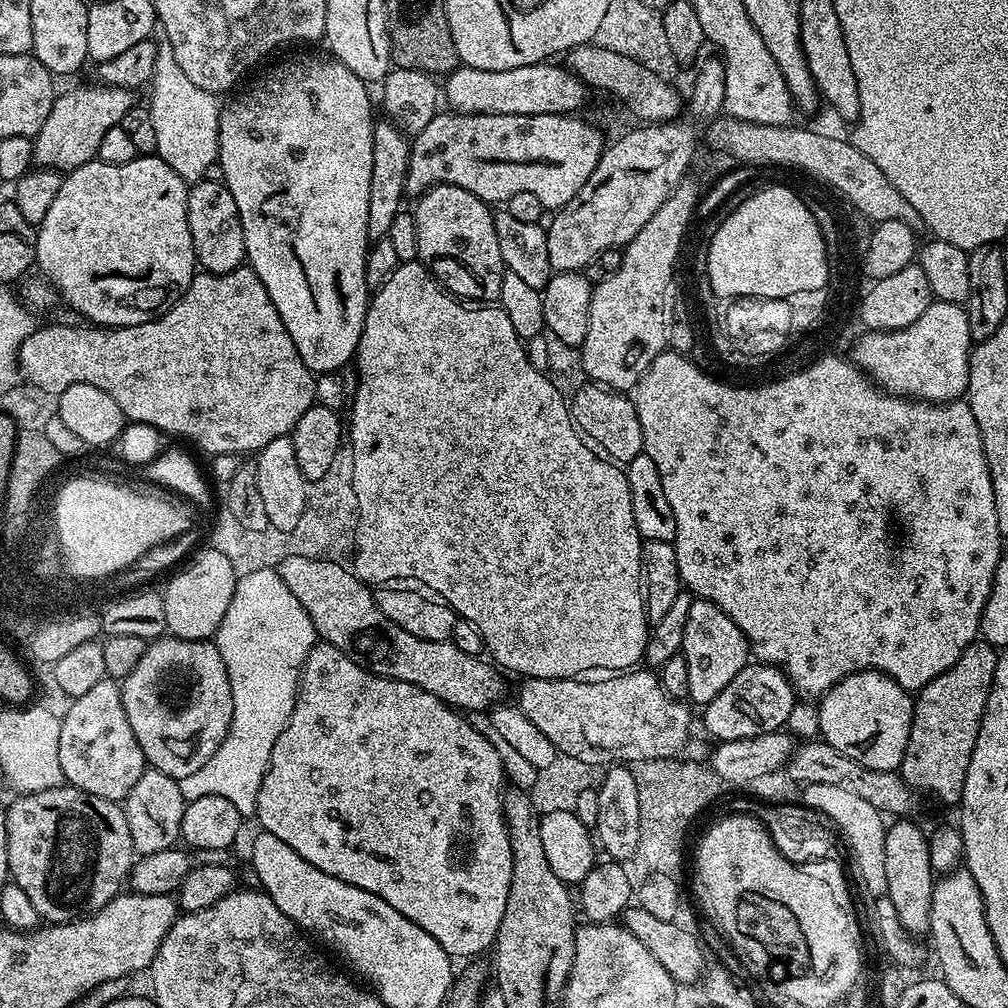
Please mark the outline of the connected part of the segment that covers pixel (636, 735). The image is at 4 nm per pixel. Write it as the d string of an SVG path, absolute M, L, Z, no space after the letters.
M624 670L619 674L608 674L603 678L605 680L592 680L596 678L569 678L567 680L547 680L546 678L528 678L523 681L524 685L520 688L520 700L518 707L522 710L522 714L526 714L526 718L530 718L530 722L534 722L534 726L538 726L538 730L542 730L542 734L546 734L546 738L550 738L550 742L563 755L574 758L578 762L595 766L595 764L604 764L603 766L620 766L625 762L639 762L642 760L671 760L680 758L685 755L684 747L688 744L688 739L692 736L692 712L684 700L675 700L670 694L666 694L666 690L660 684L659 675L652 670Z

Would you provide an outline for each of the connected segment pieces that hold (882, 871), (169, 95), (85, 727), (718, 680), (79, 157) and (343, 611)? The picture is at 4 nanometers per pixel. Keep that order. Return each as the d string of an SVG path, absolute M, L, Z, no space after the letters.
M809 784L803 789L802 803L806 808L812 808L822 813L829 822L848 839L852 847L852 856L856 859L856 868L860 871L860 880L869 892L869 897L875 898L887 893L886 886L886 820L885 817L870 802L858 798L851 790L842 790L842 786L826 786L825 784Z
M161 39L156 45L156 61L154 75L150 81L152 101L146 107L153 119L157 148L155 155L163 158L166 166L178 174L185 184L191 186L209 175L208 167L217 163L218 126L220 125L221 105L216 104L217 97L213 93L202 90L202 86L194 86L186 74L182 74L182 66L174 58L174 50L170 42Z
M105 678L69 704L72 705L62 712L58 734L58 762L62 762L65 781L84 794L123 802L134 782L142 778L146 761L138 738L134 738L134 730L130 730L120 684L115 679Z
M693 599L690 614L686 618L686 634L684 635L683 656L686 666L690 666L690 690L687 699L693 705L703 706L715 696L750 663L750 645L742 630L736 623L708 600Z
M103 82L95 83L72 88L69 92L61 91L57 95L50 114L46 114L46 122L42 122L42 130L38 130L34 138L34 161L39 167L55 168L67 174L73 168L89 164L96 159L96 151L106 130L117 127L134 105L133 93L129 89L116 88Z
M288 554L281 561L278 571L282 582L290 586L290 594L294 594L294 598L302 602L306 614L310 614L317 637L323 643L362 658L377 676L410 682L434 694L434 698L443 704L465 713L488 712L505 703L505 673L495 663L465 654L452 644L451 639L414 638L414 634L402 630L402 626L394 626L394 622L378 610L373 589L350 570L334 562Z

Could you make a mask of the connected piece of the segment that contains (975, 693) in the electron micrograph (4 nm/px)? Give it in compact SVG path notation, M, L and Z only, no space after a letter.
M978 638L962 654L948 670L938 674L928 685L915 693L912 706L912 725L910 726L910 742L906 742L906 754L898 769L900 777L921 794L933 796L944 804L959 805L962 790L966 786L966 770L970 770L970 754L974 754L974 742L978 742L978 730L982 722L982 714L986 710L986 698L994 682L997 649L987 640Z

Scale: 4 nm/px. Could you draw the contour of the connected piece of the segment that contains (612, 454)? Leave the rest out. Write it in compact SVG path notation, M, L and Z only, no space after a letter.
M588 382L574 395L570 411L577 429L607 459L621 466L627 466L636 455L644 450L642 426L638 422L638 410L634 406L631 395L614 392L611 388Z

